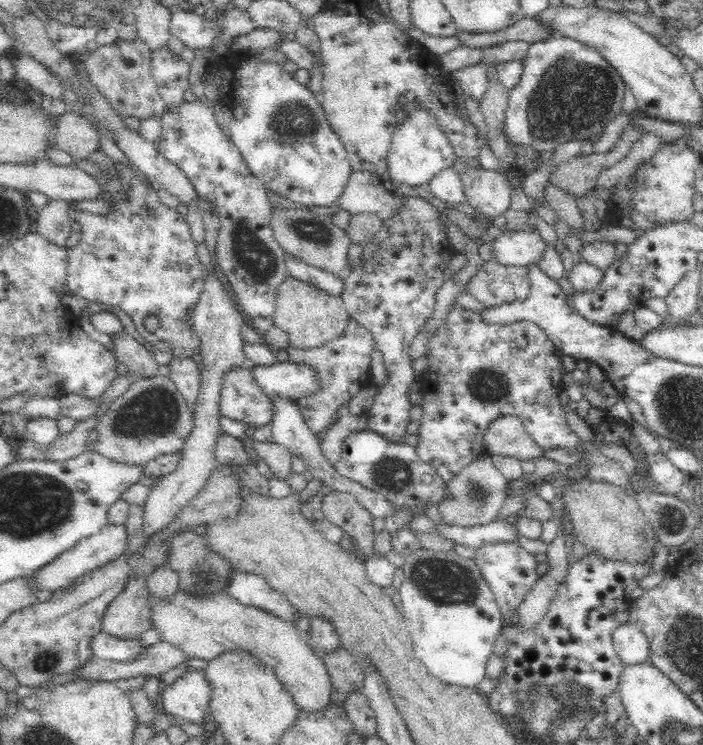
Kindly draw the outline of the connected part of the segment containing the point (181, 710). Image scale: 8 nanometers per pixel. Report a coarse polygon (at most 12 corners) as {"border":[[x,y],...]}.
{"border":[[206,669],[162,687],[164,712],[200,724],[209,714]]}

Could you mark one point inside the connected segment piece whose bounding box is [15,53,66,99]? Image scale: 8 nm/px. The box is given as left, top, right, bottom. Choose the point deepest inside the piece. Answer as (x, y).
(37, 75)

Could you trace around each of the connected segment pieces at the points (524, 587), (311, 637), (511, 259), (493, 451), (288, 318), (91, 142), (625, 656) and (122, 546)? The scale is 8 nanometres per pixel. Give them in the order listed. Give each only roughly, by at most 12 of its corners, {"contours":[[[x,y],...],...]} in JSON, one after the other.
{"contours":[[[519,543],[476,549],[502,614],[540,579]],[[315,616],[308,618],[303,640],[322,662],[340,649],[332,626]],[[506,229],[496,260],[538,265],[553,250],[540,230]],[[518,419],[496,420],[487,433],[490,455],[514,460],[546,457]],[[288,276],[270,319],[290,344],[340,336],[342,297]],[[80,112],[60,116],[56,144],[74,160],[101,152],[102,136]],[[630,623],[615,632],[625,666],[650,663],[650,644]],[[109,522],[38,571],[55,591],[128,548],[130,529]]]}

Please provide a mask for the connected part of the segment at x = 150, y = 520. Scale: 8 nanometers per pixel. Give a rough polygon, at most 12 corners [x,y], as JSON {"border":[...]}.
{"border":[[208,276],[192,310],[200,342],[195,428],[152,488],[139,534],[159,531],[214,464],[228,375],[253,365],[242,315]]}

